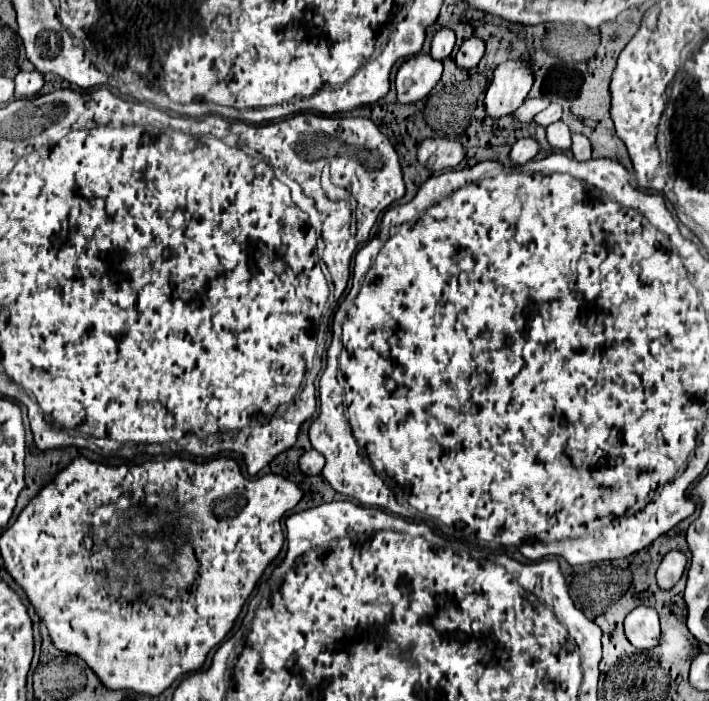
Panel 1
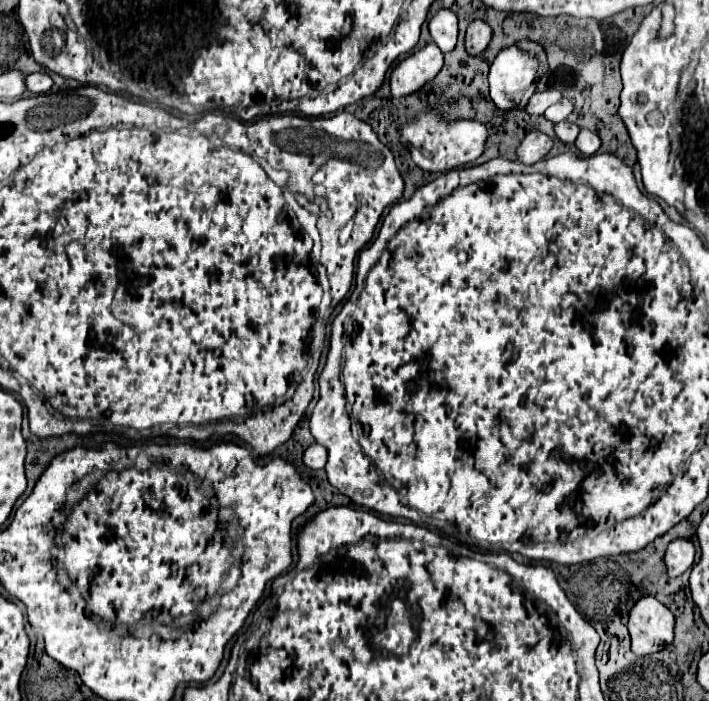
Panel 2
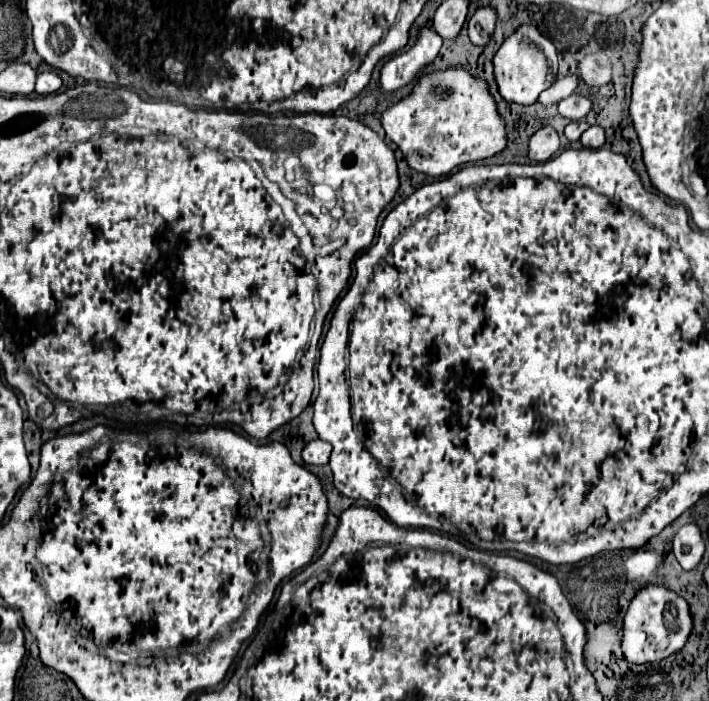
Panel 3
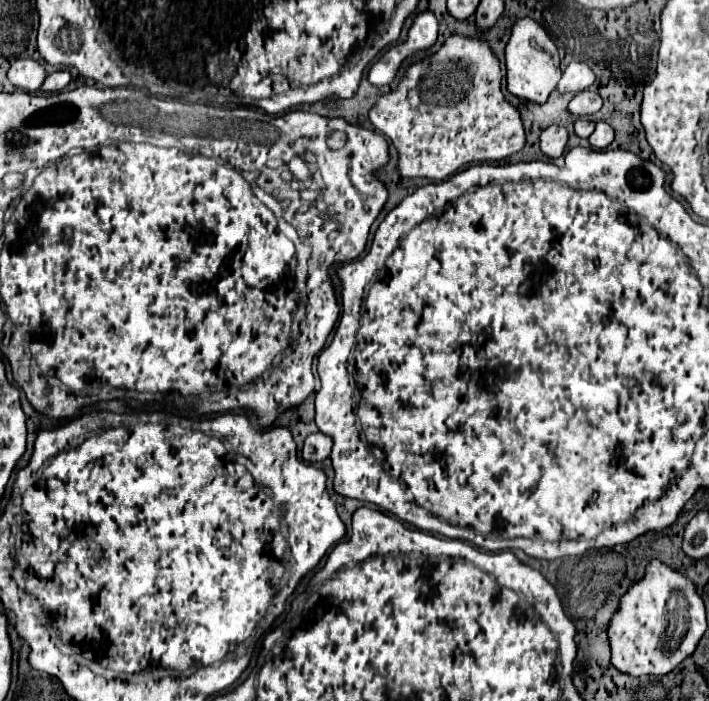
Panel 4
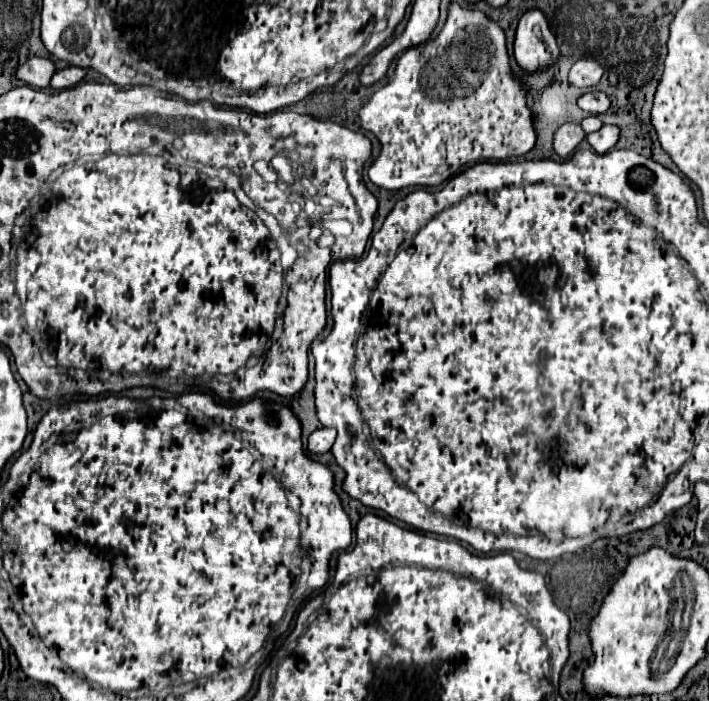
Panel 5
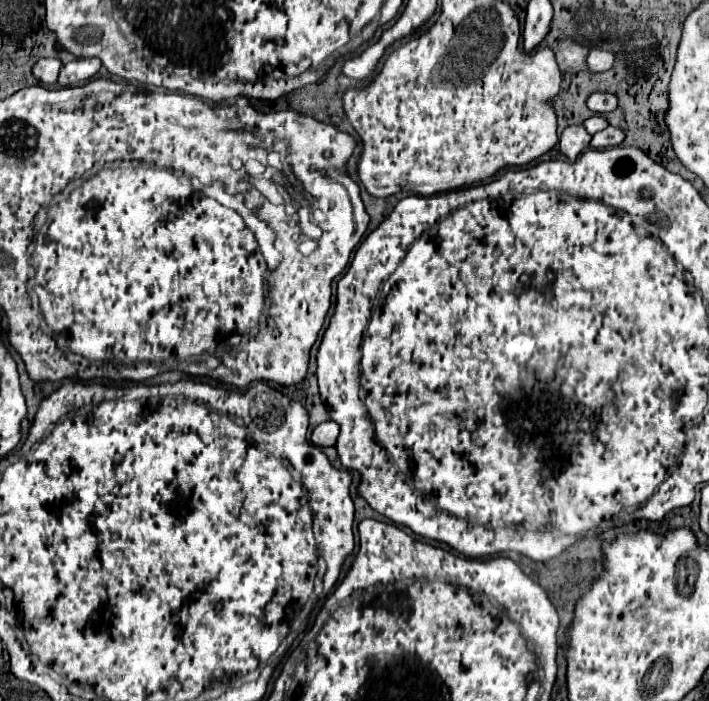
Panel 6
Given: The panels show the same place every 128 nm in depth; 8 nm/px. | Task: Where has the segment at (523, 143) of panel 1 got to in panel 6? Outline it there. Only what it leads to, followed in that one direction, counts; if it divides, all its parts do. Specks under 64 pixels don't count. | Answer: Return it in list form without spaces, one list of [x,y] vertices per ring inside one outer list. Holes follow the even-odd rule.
[[[568,126],[560,136],[560,152],[568,160],[576,160],[584,148],[590,146],[592,136],[582,126]]]

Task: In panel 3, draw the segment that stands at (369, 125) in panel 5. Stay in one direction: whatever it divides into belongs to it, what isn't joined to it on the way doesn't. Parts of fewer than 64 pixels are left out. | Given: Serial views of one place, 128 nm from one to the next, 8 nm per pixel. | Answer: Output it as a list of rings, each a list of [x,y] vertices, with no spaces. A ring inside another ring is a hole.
[[[454,66],[424,72],[414,90],[380,116],[386,136],[402,150],[408,166],[428,176],[446,176],[456,166],[492,158],[506,148],[506,122],[498,114],[494,96],[484,78]]]

